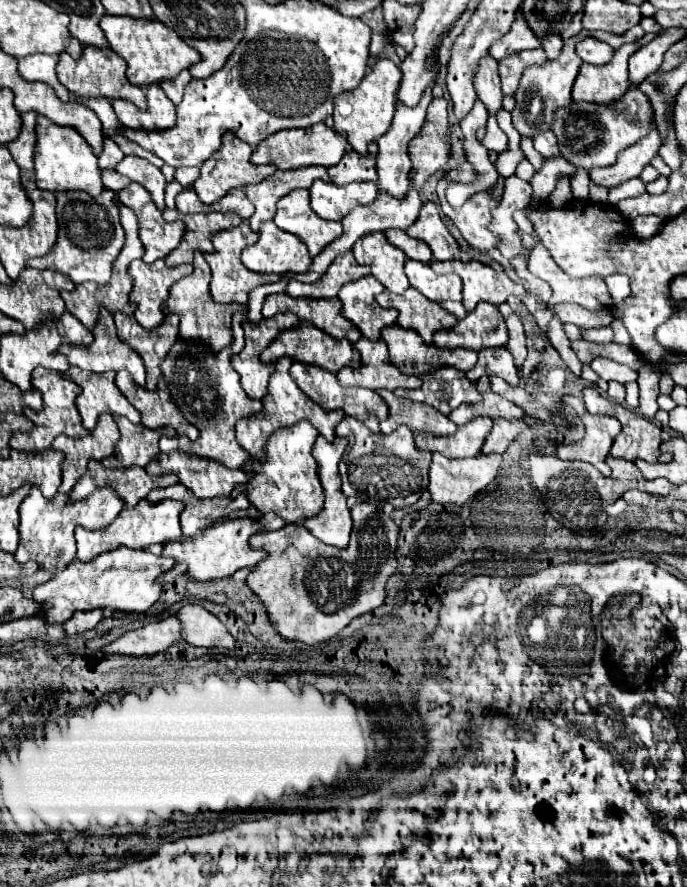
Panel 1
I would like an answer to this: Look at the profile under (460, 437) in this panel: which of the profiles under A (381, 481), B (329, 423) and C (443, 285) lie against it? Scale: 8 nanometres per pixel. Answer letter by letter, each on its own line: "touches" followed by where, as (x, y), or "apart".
A: touches (417, 447)
B: apart
C: apart

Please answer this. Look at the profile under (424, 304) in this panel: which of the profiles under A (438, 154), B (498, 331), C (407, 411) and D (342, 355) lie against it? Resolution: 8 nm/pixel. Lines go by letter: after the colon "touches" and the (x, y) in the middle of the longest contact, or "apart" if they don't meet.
A: apart
B: touches (443, 329)
C: apart
D: apart

